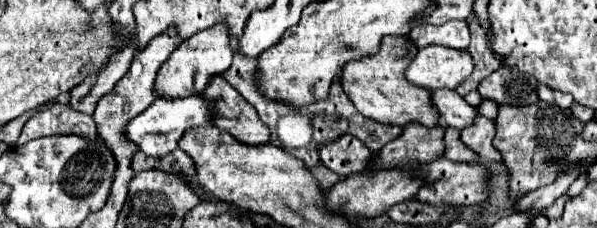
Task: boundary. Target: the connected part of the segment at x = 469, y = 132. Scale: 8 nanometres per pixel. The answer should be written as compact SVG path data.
M477 115L473 125L467 129L461 129L461 141L479 153L485 161L501 161L501 153L493 147L495 137L495 123L483 115Z

